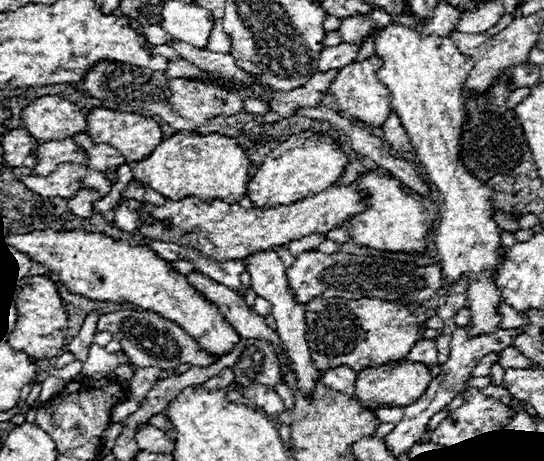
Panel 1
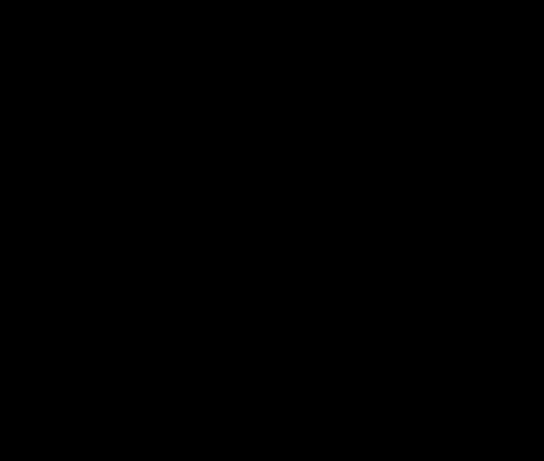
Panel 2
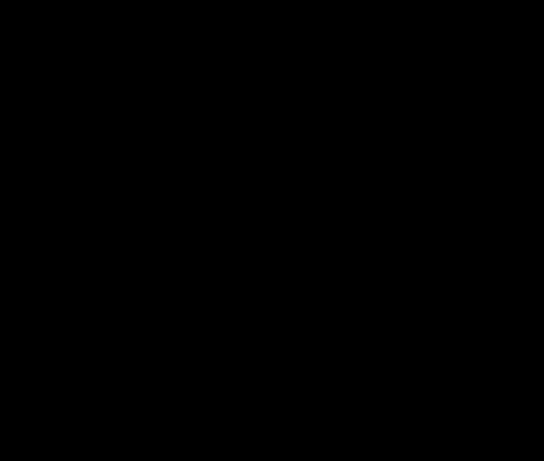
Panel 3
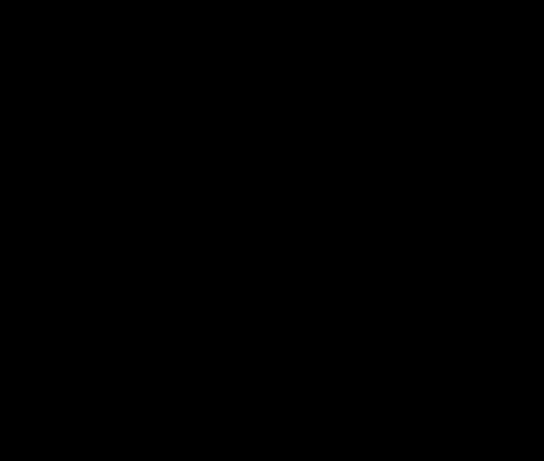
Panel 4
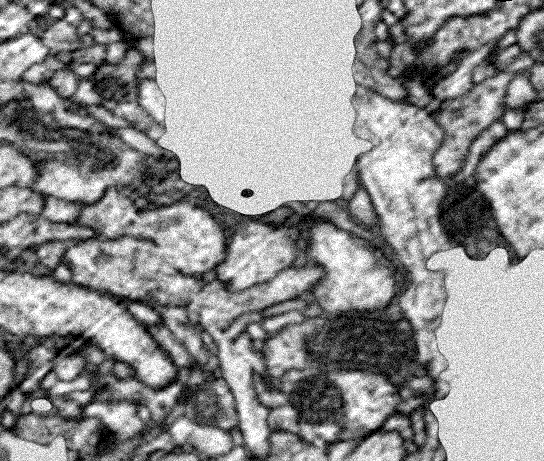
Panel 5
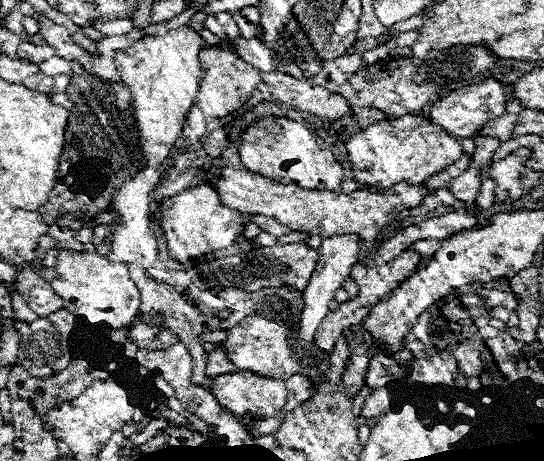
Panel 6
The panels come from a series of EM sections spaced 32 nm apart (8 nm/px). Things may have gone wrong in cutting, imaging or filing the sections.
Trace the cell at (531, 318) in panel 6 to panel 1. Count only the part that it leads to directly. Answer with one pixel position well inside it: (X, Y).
(80, 347)

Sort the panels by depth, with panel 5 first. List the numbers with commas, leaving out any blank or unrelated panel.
5, 1, 6

